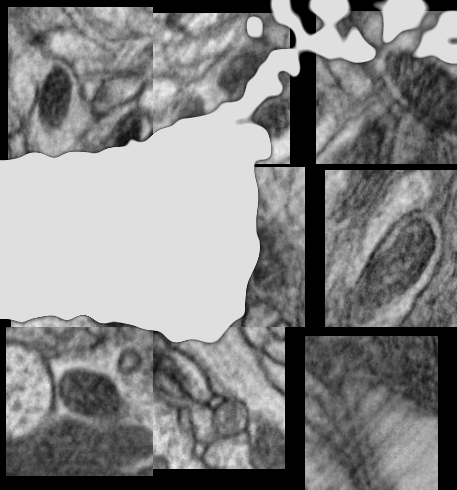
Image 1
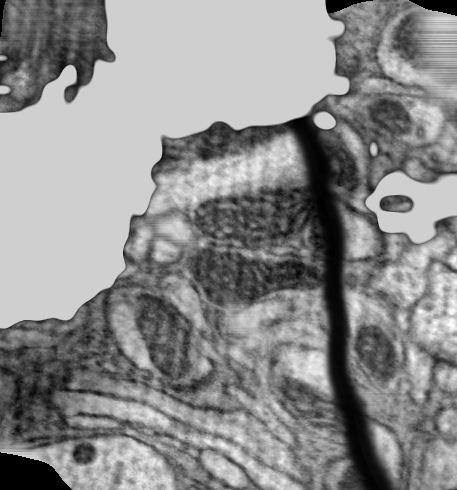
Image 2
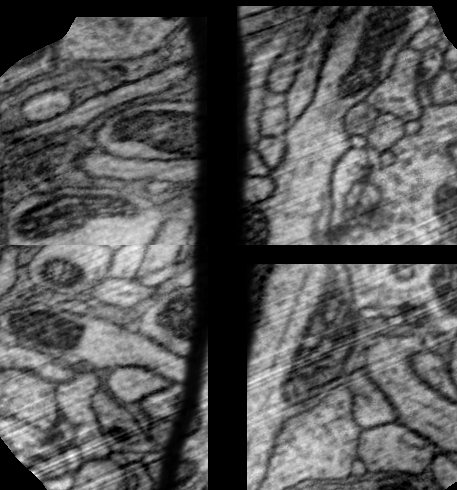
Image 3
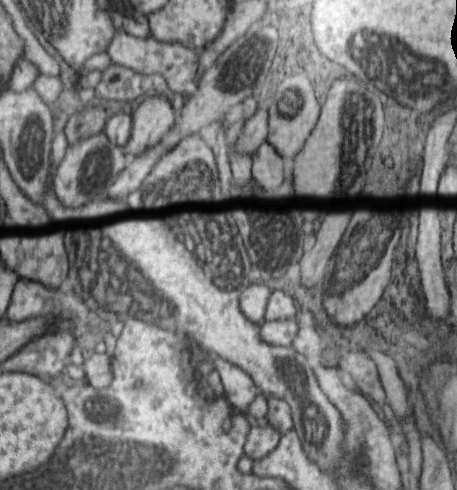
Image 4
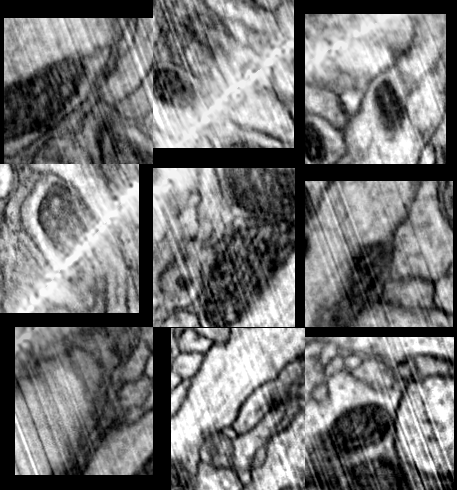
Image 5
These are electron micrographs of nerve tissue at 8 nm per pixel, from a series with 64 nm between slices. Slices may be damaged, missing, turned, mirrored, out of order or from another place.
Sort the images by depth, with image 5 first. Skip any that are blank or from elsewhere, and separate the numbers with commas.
5, 1, 3, 4, 2

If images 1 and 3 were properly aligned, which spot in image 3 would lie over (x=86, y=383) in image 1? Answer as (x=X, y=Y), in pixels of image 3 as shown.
(x=447, y=293)

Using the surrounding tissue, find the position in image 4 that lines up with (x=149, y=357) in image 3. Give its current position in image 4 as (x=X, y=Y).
(x=169, y=138)

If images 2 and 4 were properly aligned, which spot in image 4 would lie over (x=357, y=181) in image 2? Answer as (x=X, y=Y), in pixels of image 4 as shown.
(x=99, y=146)

